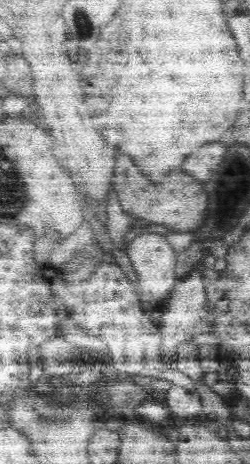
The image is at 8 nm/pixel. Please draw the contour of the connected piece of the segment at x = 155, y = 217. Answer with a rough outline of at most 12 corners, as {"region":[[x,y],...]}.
{"region":[[130,157],[112,183],[122,209],[170,231],[202,225],[208,193],[174,171],[152,185]]}

